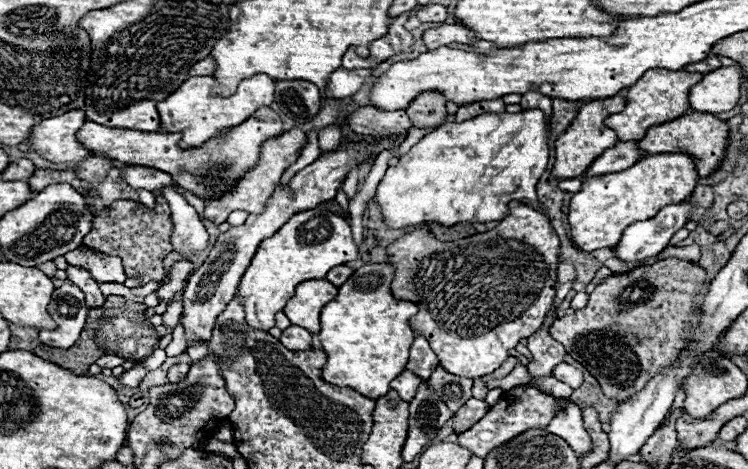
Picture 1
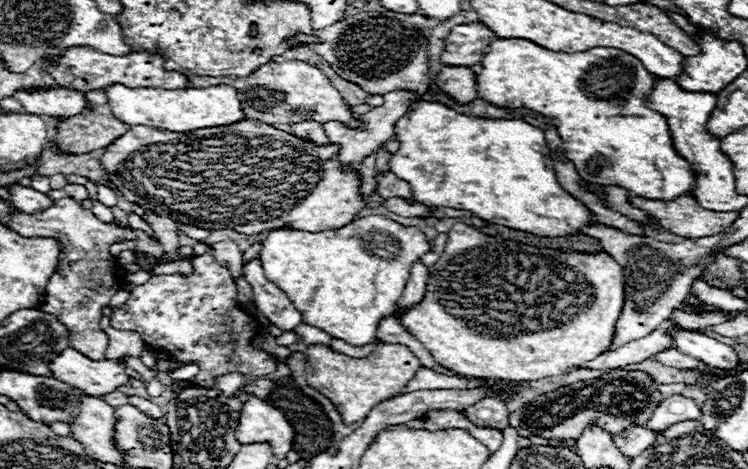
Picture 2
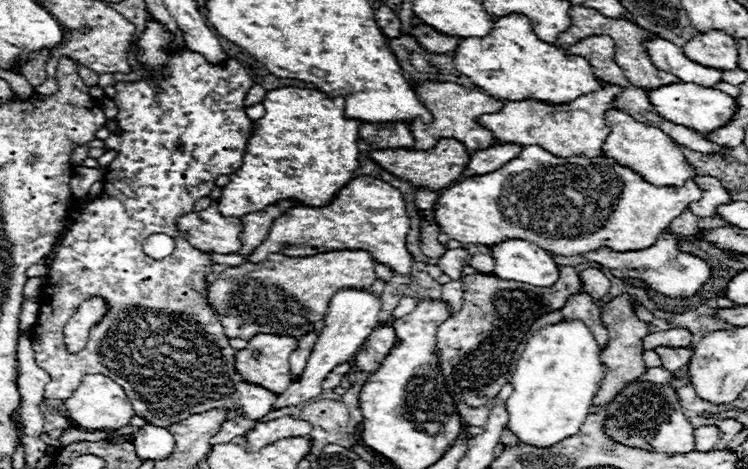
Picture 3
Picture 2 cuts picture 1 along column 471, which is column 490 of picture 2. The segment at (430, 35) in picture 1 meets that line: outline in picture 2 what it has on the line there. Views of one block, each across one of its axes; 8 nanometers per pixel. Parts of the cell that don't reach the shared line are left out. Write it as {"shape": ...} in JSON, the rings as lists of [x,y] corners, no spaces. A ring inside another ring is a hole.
{"shape":[[[460,24],[454,26],[446,38],[446,52],[442,62],[446,66],[474,66],[484,58],[484,48],[498,40],[498,36],[484,24]]]}

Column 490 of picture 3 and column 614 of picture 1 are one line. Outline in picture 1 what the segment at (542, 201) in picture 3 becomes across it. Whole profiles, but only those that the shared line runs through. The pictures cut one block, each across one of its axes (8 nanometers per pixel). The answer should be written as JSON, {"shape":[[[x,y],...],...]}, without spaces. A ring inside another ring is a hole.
{"shape":[[[654,154],[644,156],[632,168],[594,178],[582,178],[582,190],[574,194],[568,206],[568,224],[572,244],[582,252],[612,248],[628,224],[650,220],[668,204],[684,202],[698,186],[696,164],[688,154]]]}

